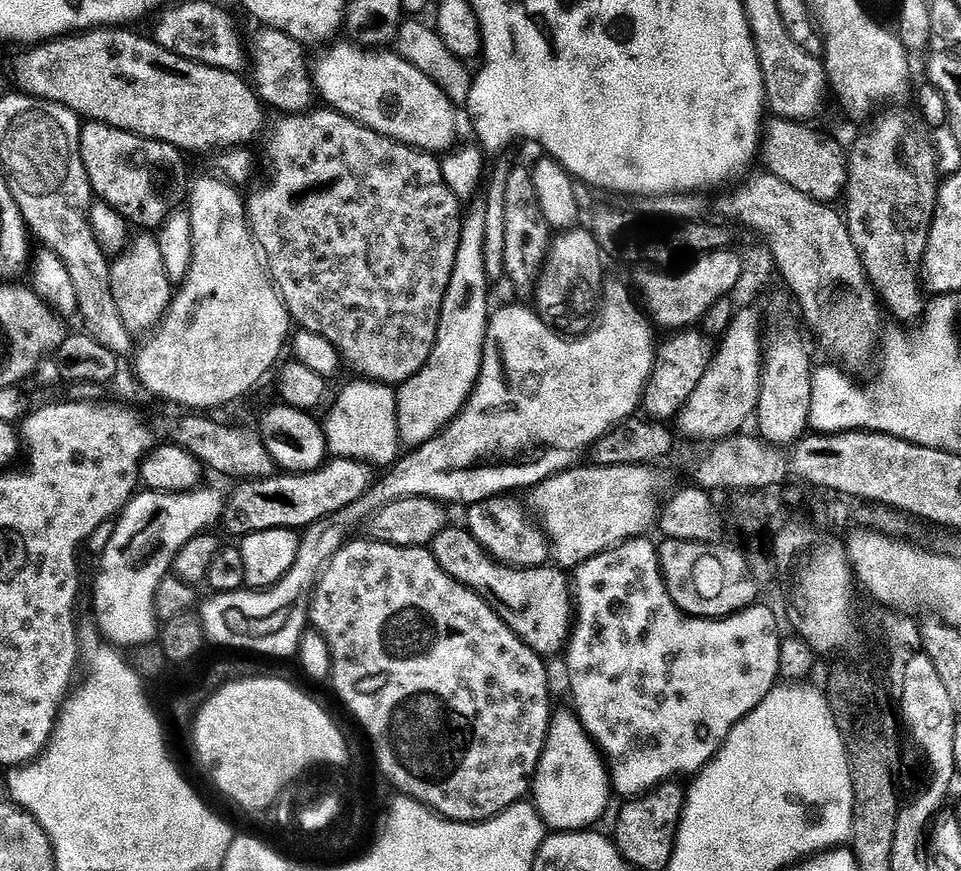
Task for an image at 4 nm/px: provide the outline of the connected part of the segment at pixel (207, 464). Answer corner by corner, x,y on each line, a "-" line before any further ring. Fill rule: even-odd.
184,414
180,421
171,420
168,416
160,416
154,423
157,437
163,438
169,444
177,444
185,448
190,455
195,456
205,469
221,468
224,472
233,472
240,476
241,481
257,480
263,476
275,476
278,465
273,460
270,450
266,450
264,440
259,431
248,428
231,428
228,424
219,424
211,420
208,414

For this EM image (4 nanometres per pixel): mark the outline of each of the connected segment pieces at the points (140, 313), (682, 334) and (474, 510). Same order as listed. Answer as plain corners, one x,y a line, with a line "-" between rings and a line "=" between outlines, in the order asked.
148,230
140,234
136,237
133,235
124,245
123,251
111,261
110,286
114,290
114,302
118,302
118,314
122,314
126,330
133,334
148,334
168,312
174,295
174,284
167,276
157,237
=
693,326
671,333
668,341
659,345
656,354
656,365
652,368
652,376
648,379
648,385
644,387
644,399
642,408
649,417
660,422
668,422
679,417
680,412
688,403
688,399
702,381
707,368
711,364
714,353
714,344
708,341
704,332
699,332
699,327
=
512,498
483,500
467,505
466,512
468,533
486,549
488,555
499,560
501,564
510,568
543,568
549,563
550,549
547,537
540,526
530,519
529,513
524,513

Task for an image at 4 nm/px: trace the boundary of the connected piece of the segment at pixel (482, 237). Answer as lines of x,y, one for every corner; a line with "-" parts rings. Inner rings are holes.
477,206
469,212
467,209
460,226
458,256
454,258
454,274
450,274
450,286
446,286
446,298
442,298
442,314
438,322
438,338
434,342
434,350
430,350
430,358
422,366
422,370
418,370
418,374
414,374
406,383
399,385
396,393
400,440
409,449
420,447
448,427
448,423
464,408
465,402
474,390
476,379
480,377
490,315
490,285
482,266
482,242
486,242
486,214
483,207

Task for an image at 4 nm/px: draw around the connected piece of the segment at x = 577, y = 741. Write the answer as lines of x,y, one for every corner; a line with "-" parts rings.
560,711
553,715
551,724
548,725
548,737
546,738
546,746
544,747
544,753
542,758
538,762
538,770
536,771
536,777
532,780
532,787
530,789
530,800
531,803
536,805
536,810
539,812
540,817
544,820
545,825
549,829
555,830
556,832
579,832
581,830
588,830
593,827
592,824
595,820
600,819
604,811
608,808
608,799
613,799
614,793
612,790
612,782
608,774
608,765
605,757
602,755
599,748
596,747
596,743
591,740
588,736
588,731
582,726
580,717
573,714
571,711
562,712

